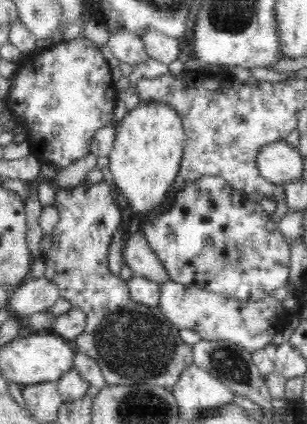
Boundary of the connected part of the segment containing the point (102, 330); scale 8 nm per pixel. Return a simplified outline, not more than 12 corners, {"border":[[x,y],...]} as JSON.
{"border":[[104,182],[58,187],[45,277],[87,315],[76,350],[107,385],[170,390],[192,346],[132,300],[107,255]]}

